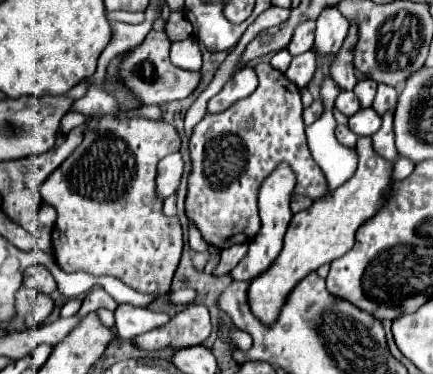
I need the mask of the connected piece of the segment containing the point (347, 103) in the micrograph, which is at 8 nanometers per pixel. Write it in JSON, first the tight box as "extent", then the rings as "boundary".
{"extent":[335,91,361,117],"boundary":[[[341,91],[339,97],[337,97],[337,101],[335,101],[335,107],[337,107],[343,115],[347,115],[347,117],[351,117],[353,113],[357,113],[357,111],[361,109],[361,107],[359,107],[359,101],[357,101],[357,97],[355,97],[353,91]]]}

